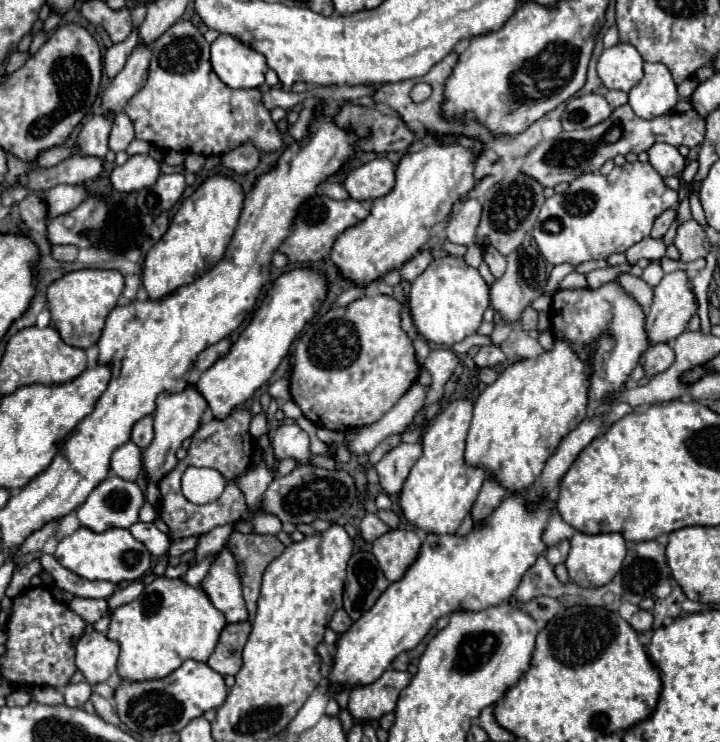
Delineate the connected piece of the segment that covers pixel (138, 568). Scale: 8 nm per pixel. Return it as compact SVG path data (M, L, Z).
M85 526L77 528L71 536L65 536L55 552L55 558L71 572L87 580L109 580L109 582L133 582L143 578L151 566L149 550L131 536L125 528L109 528L105 532L93 532Z

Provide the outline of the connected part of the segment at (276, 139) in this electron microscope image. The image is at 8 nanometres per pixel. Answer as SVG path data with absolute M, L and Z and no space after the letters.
M191 20L175 22L163 36L153 42L153 58L149 66L149 78L145 86L125 104L125 114L135 126L135 138L147 140L161 150L181 150L197 154L225 154L233 148L253 142L263 152L281 148L281 134L273 124L269 110L261 102L257 88L229 88L219 80L209 62L209 42Z

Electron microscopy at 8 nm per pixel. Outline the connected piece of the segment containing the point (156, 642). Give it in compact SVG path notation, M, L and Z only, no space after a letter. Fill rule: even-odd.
M157 576L137 600L113 610L107 636L121 646L119 676L125 680L151 680L165 678L189 658L207 662L225 624L225 614L213 606L201 586L189 586L183 578Z

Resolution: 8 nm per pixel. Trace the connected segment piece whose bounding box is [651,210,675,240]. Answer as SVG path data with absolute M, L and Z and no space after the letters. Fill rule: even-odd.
M669 210L669 212L663 212L657 220L655 220L655 224L653 224L653 230L651 230L651 238L663 238L665 234L667 234L667 230L669 230L669 226L671 226L671 222L675 220L675 210Z

